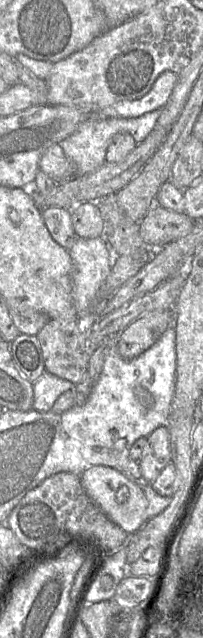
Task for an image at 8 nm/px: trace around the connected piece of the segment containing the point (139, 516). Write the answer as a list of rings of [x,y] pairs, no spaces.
[[[95,465],[80,474],[80,483],[86,495],[98,508],[126,533],[137,532],[146,520],[148,501],[141,487],[127,479],[120,471]]]

